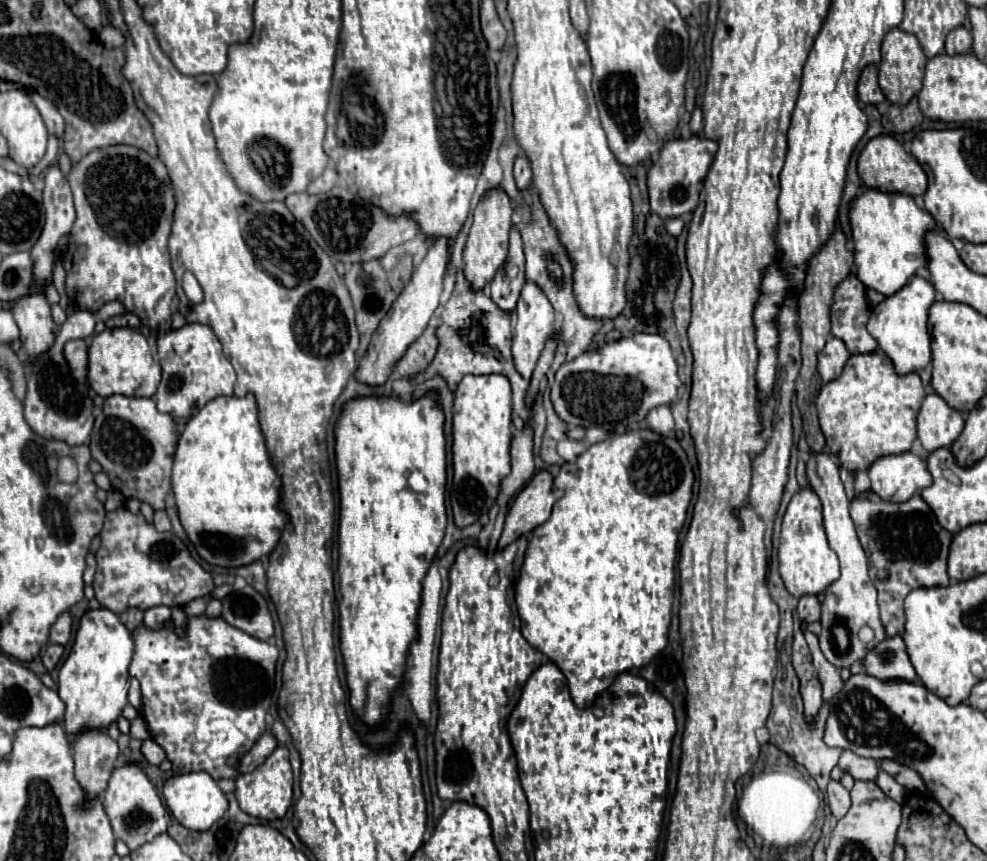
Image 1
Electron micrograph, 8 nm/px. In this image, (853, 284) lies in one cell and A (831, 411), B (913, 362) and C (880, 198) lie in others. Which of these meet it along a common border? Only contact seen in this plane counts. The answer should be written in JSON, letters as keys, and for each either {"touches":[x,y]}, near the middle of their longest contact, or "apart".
{"A":{"touches":[866,352]},"B":{"touches":[868,330]},"C":{"touches":[859,280]}}

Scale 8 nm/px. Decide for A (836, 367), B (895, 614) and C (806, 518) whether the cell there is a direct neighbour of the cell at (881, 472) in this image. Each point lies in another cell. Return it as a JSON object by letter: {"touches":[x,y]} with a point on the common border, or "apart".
{"A":"apart","B":{"touches":[892,501]},"C":"apart"}

